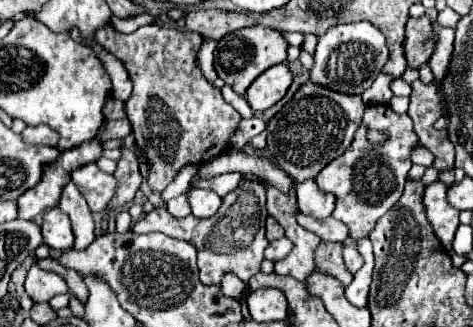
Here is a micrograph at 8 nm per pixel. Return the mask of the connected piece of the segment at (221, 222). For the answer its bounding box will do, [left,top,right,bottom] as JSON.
[132,182,268,286]

